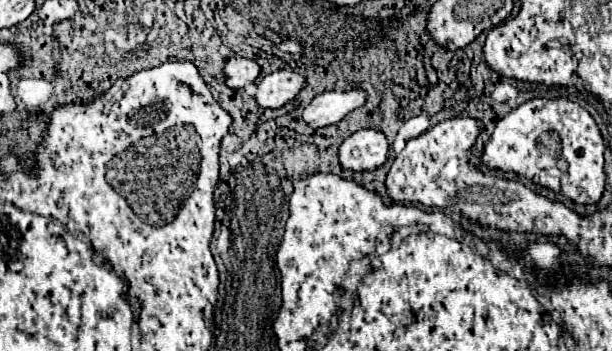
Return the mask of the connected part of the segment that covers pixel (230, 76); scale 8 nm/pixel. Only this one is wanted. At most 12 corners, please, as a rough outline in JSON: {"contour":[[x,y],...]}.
{"contour":[[231,57],[223,67],[225,83],[241,89],[261,69],[253,59]]}

